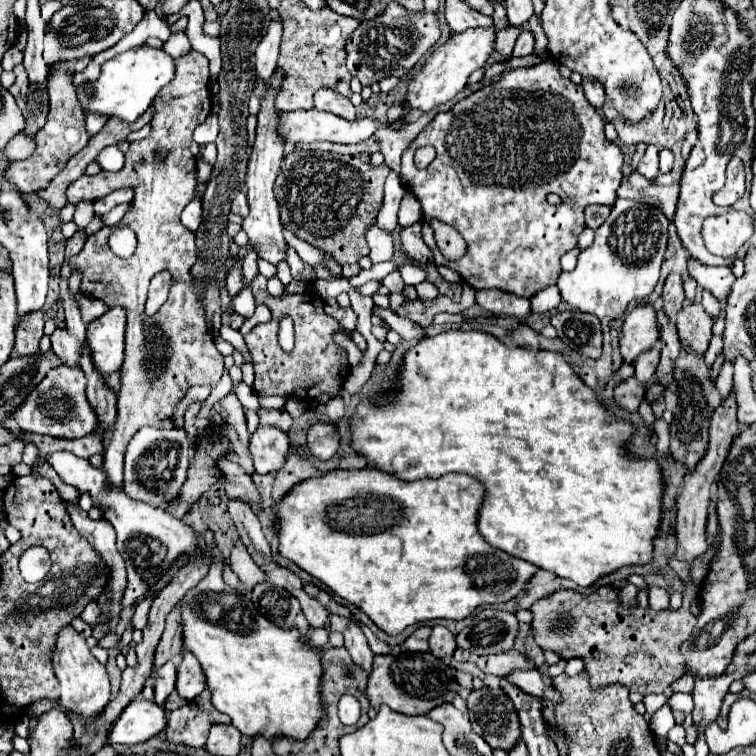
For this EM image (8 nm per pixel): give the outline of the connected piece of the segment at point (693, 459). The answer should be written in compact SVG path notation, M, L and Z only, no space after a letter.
M681 346L681 354L675 362L673 384L669 384L679 396L675 418L671 422L671 454L673 458L681 460L687 468L695 468L695 464L705 454L709 440L709 418L711 418L709 407L715 409L722 401L719 391L711 381L710 372L711 366L705 362L703 354L695 354L685 346Z

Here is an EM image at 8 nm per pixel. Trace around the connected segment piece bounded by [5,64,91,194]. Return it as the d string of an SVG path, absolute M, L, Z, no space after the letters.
M53 64L53 74L49 74L47 88L49 88L51 112L49 112L49 118L43 130L39 130L35 136L35 140L39 142L37 152L29 160L13 162L5 172L5 178L25 194L45 190L45 186L49 186L49 182L57 176L57 172L65 168L69 158L77 154L79 150L83 150L91 138L91 134L85 128L85 114L81 114L81 104L77 102L77 88L73 86L73 72L65 68L63 64Z

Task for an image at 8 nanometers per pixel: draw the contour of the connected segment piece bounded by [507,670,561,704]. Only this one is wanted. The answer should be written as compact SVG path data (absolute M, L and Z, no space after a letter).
M515 670L507 676L507 680L535 698L549 700L551 704L561 702L561 694L557 694L557 690L553 690L551 684L543 682L539 670Z

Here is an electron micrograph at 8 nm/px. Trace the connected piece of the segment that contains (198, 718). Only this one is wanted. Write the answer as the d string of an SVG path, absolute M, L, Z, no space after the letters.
M203 690L185 706L169 712L169 726L165 730L165 736L173 744L201 748L205 746L209 728L213 724L231 724L231 718L217 712L211 704L209 690Z

